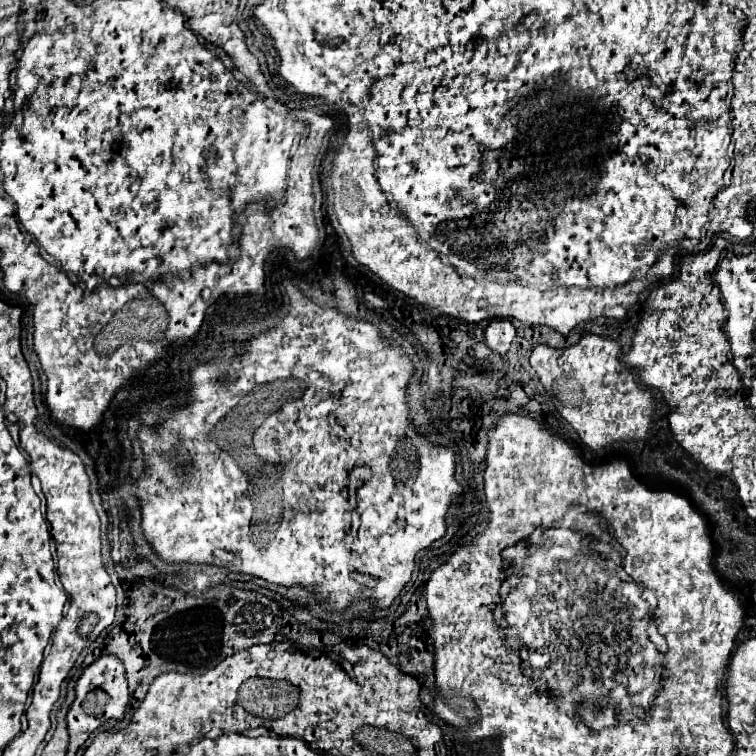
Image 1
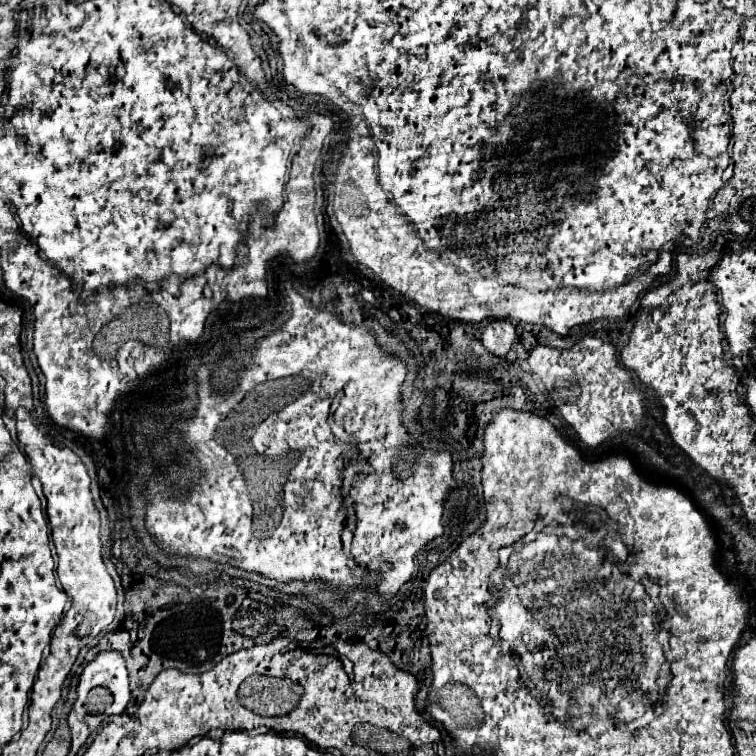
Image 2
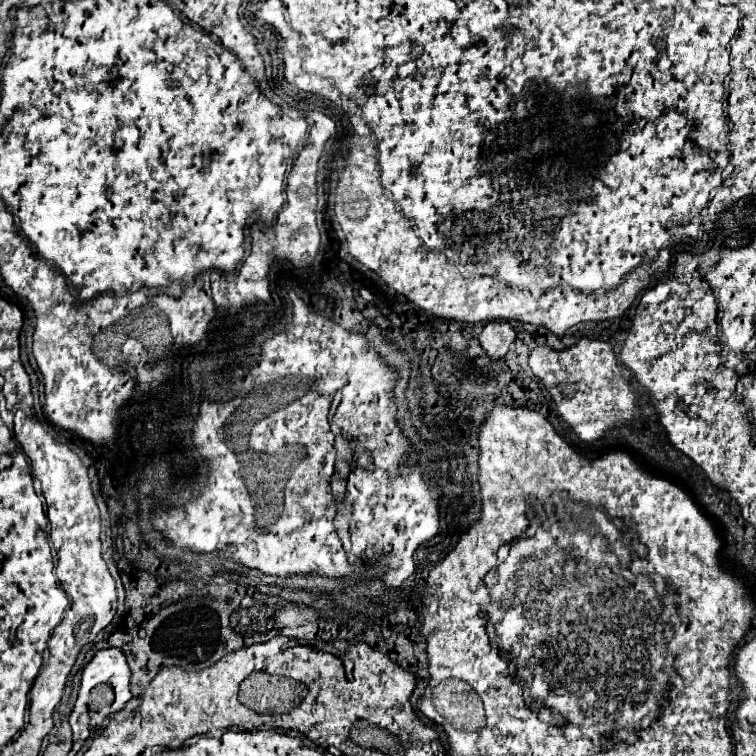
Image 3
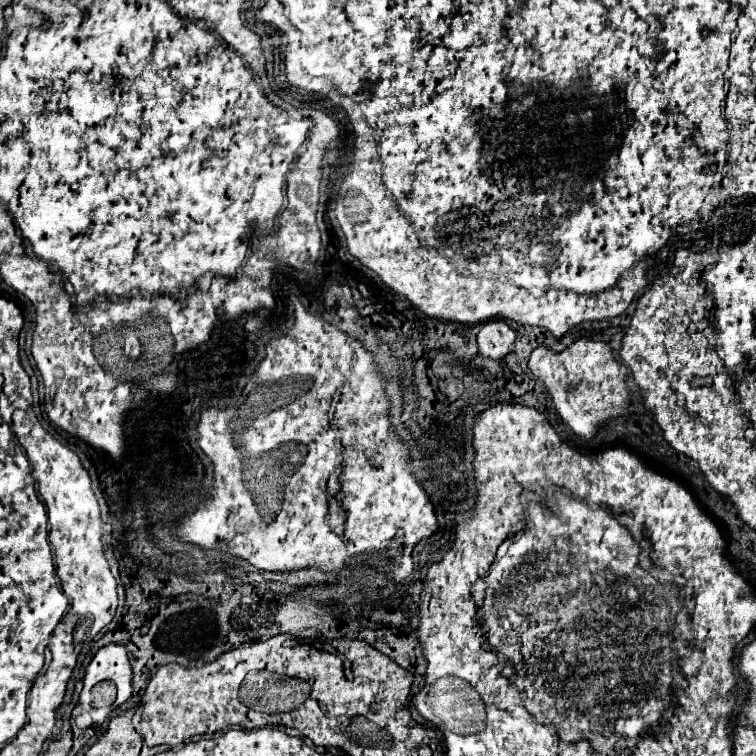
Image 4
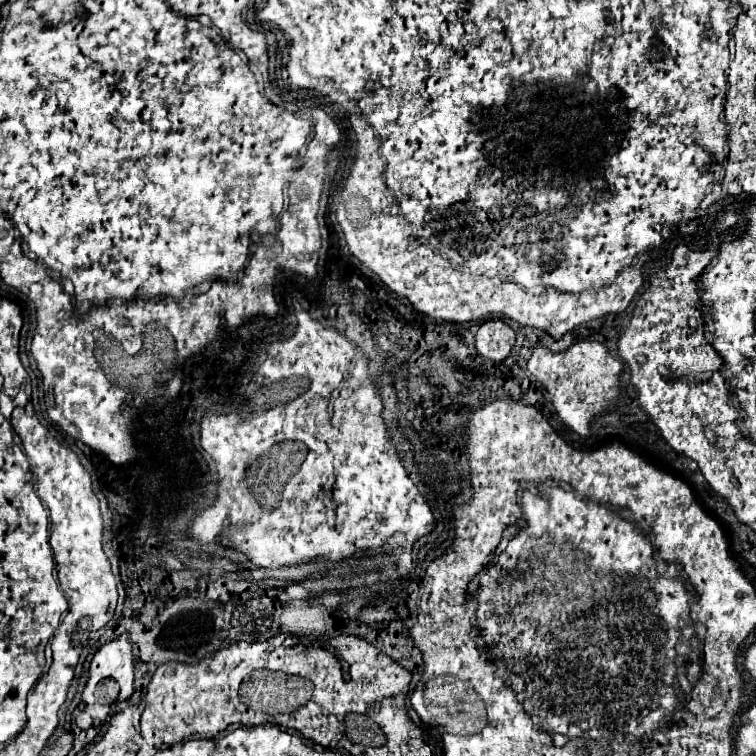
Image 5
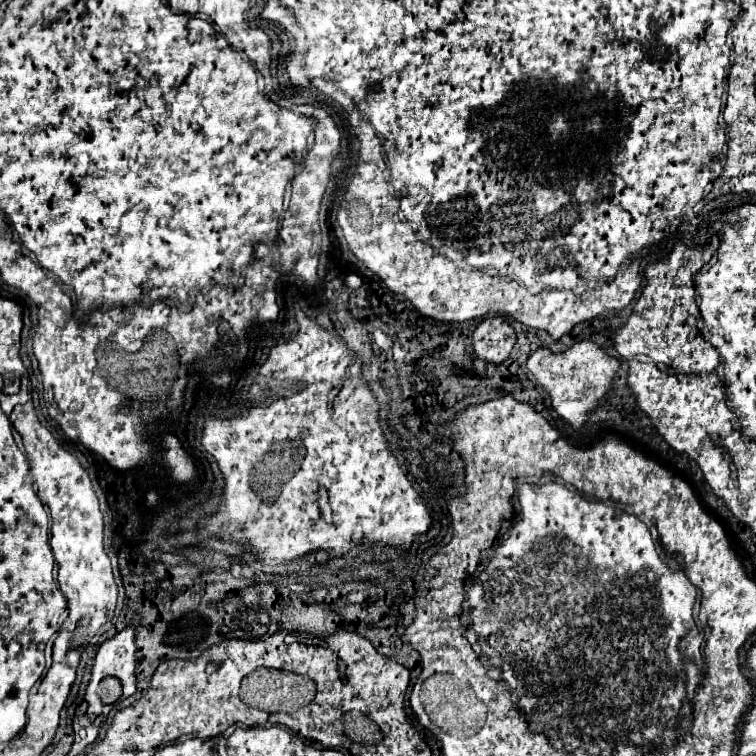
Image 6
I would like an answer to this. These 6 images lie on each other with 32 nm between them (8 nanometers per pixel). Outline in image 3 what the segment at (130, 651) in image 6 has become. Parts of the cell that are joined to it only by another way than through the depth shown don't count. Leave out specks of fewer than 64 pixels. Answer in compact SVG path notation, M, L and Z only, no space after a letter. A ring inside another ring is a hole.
M118 648L100 650L100 652L96 652L96 656L86 664L86 668L84 668L84 672L82 672L82 680L80 680L80 692L78 692L77 701L69 717L74 743L89 737L90 734L86 733L86 729L94 730L102 724L103 718L100 716L100 711L89 711L87 707L90 690L92 690L94 686L98 686L98 684L108 684L108 686L112 686L112 690L114 690L114 694L116 694L116 700L114 700L114 704L108 708L107 715L120 712L120 710L124 708L124 704L132 698L132 694L130 694L130 668L128 668L128 664L126 664L126 656L122 654L122 650L118 650ZM84 712L88 712L90 715L90 727L87 728L80 727L78 722L79 717L81 714L84 714Z

